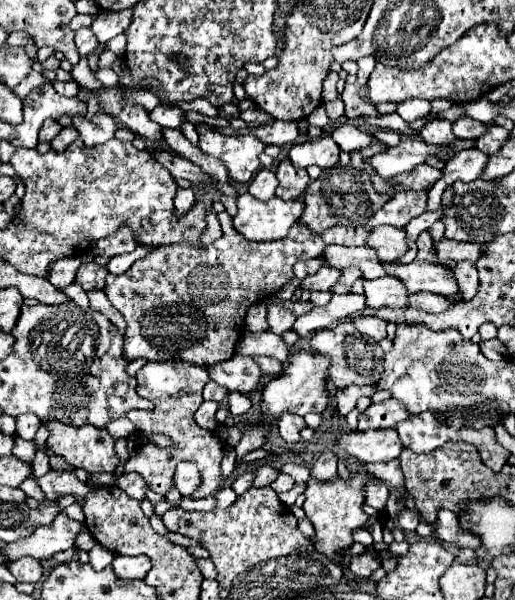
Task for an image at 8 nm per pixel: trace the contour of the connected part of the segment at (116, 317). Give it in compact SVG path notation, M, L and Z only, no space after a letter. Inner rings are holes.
M91 291L91 293L87 293L87 295L89 295L89 301L91 301L91 309L103 313L103 315L119 329L119 333L123 335L123 333L125 333L125 319L123 319L123 315L111 305L111 301L107 299L107 295L105 295L103 291Z

